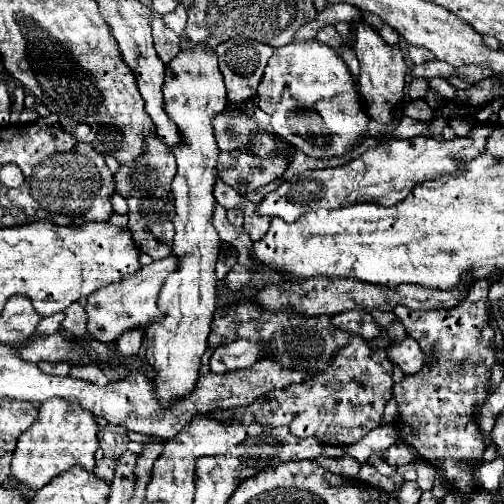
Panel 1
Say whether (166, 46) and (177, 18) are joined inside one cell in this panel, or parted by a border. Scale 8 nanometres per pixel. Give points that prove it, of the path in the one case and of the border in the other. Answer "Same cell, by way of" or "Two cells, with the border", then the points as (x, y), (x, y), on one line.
Two cells, with the border (162, 16), (162, 21), (164, 21), (164, 23), (168, 27), (170, 27), (170, 29), (173, 29), (177, 34), (179, 34)

